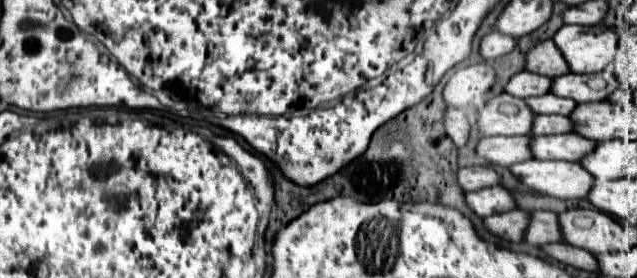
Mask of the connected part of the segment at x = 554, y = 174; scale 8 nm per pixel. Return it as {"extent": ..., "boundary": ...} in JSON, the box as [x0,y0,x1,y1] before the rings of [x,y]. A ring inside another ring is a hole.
{"extent":[510,159,594,199],"boundary":[[[530,159],[512,165],[510,171],[526,187],[558,199],[584,199],[590,193],[590,185],[594,185],[594,177],[582,165],[570,161]]]}

